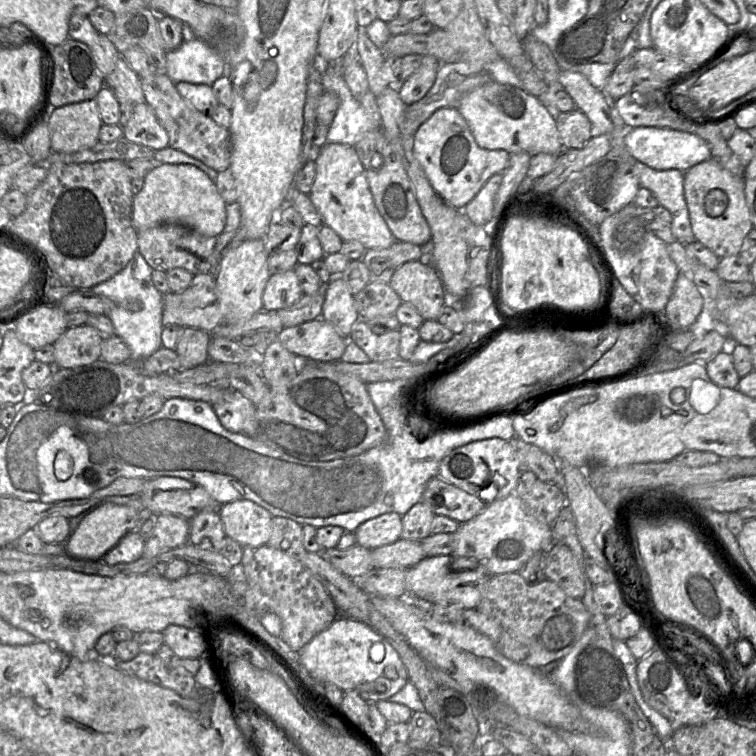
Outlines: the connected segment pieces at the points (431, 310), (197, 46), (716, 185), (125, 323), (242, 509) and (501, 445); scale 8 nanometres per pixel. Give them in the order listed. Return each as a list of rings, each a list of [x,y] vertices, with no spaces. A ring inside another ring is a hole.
[[[424,260],[399,266],[389,281],[403,303],[413,307],[424,320],[437,320],[444,307],[444,285],[435,268]]]
[[[197,38],[185,39],[178,48],[168,51],[166,62],[165,74],[174,83],[188,82],[211,86],[218,78],[226,74],[226,61]]]
[[[717,159],[702,161],[684,172],[684,197],[694,237],[719,258],[739,255],[746,235],[754,227],[746,204],[744,179],[725,169]]]
[[[137,250],[121,271],[91,288],[95,294],[107,297],[114,302],[115,307],[110,311],[108,317],[112,321],[115,335],[121,337],[128,345],[131,352],[130,361],[144,360],[162,347],[164,300],[163,295],[153,285],[153,270]],[[127,302],[140,302],[141,309],[137,312],[128,311],[124,308],[124,303]]]
[[[236,500],[218,509],[226,536],[242,547],[268,544],[272,531],[271,513],[251,500]]]
[[[490,438],[453,449],[441,461],[438,476],[457,488],[477,496],[484,503],[490,504],[514,493],[520,471],[510,443],[500,438]]]

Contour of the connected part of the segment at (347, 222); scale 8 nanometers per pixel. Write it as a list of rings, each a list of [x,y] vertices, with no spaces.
[[[327,142],[320,147],[314,162],[316,175],[309,198],[323,225],[333,229],[343,241],[359,241],[366,250],[384,249],[397,241],[374,204],[354,146]]]

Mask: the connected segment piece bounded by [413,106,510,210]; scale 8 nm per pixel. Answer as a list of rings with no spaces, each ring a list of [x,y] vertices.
[[[456,107],[436,110],[414,134],[413,154],[436,193],[456,210],[463,208],[476,196],[494,174],[502,173],[510,153],[478,146],[473,134]]]

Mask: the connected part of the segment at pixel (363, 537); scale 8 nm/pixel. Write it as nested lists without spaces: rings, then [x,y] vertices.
[[[385,513],[362,523],[356,530],[357,545],[372,550],[389,545],[401,538],[402,516]]]

